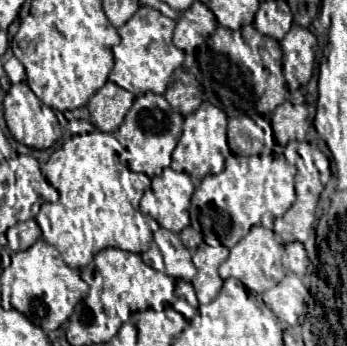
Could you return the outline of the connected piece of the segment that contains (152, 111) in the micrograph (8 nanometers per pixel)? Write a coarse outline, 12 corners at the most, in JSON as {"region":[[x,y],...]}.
{"region":[[142,93],[116,131],[120,161],[156,177],[184,117]]}

